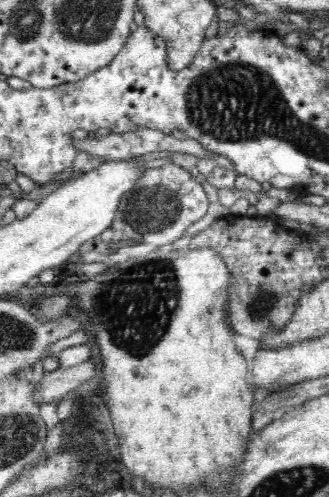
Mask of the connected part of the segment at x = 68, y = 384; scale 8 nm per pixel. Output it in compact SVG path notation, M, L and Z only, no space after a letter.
M90 359L71 367L60 366L54 371L45 371L42 379L35 385L33 402L41 406L56 401L96 377L96 373L98 373L98 365Z

